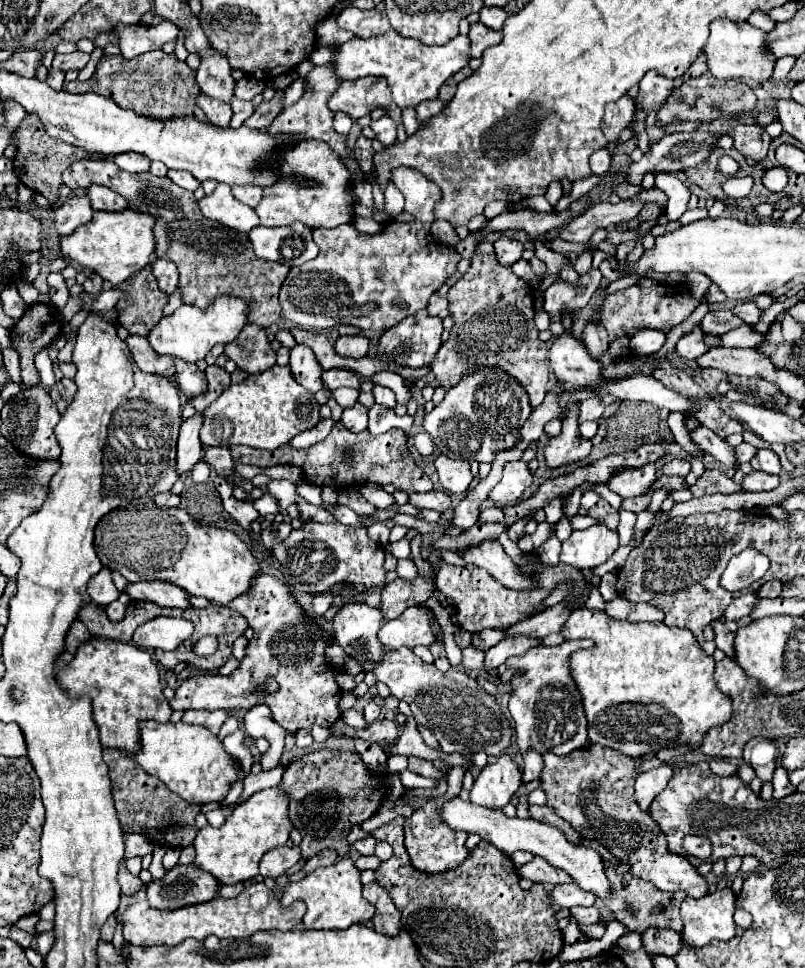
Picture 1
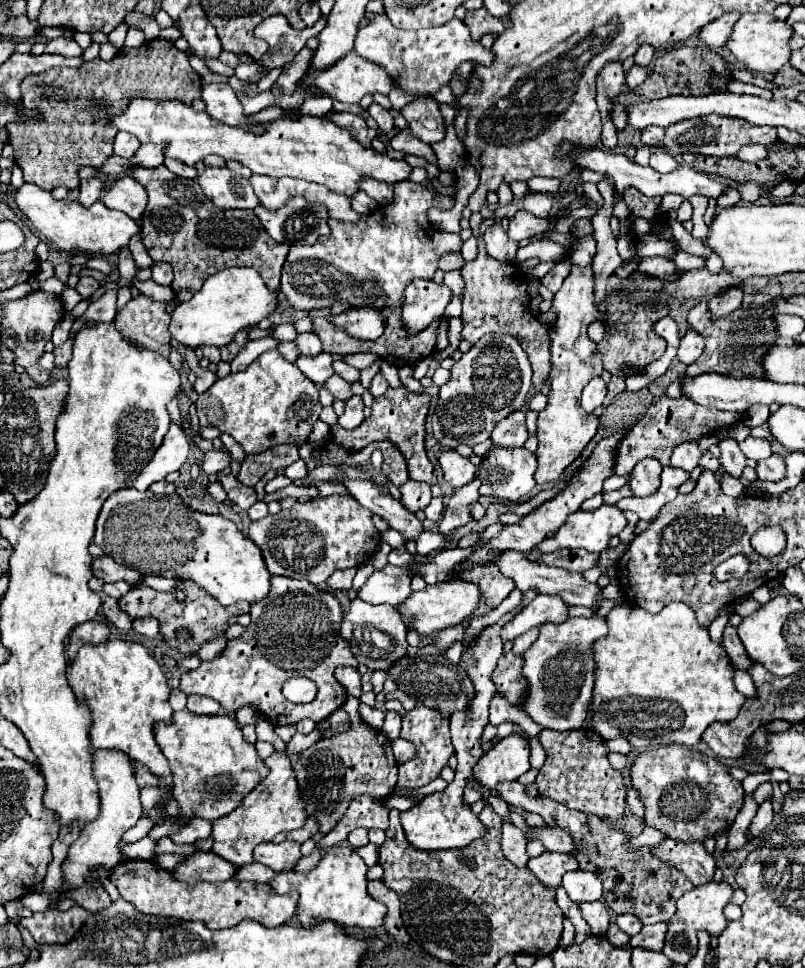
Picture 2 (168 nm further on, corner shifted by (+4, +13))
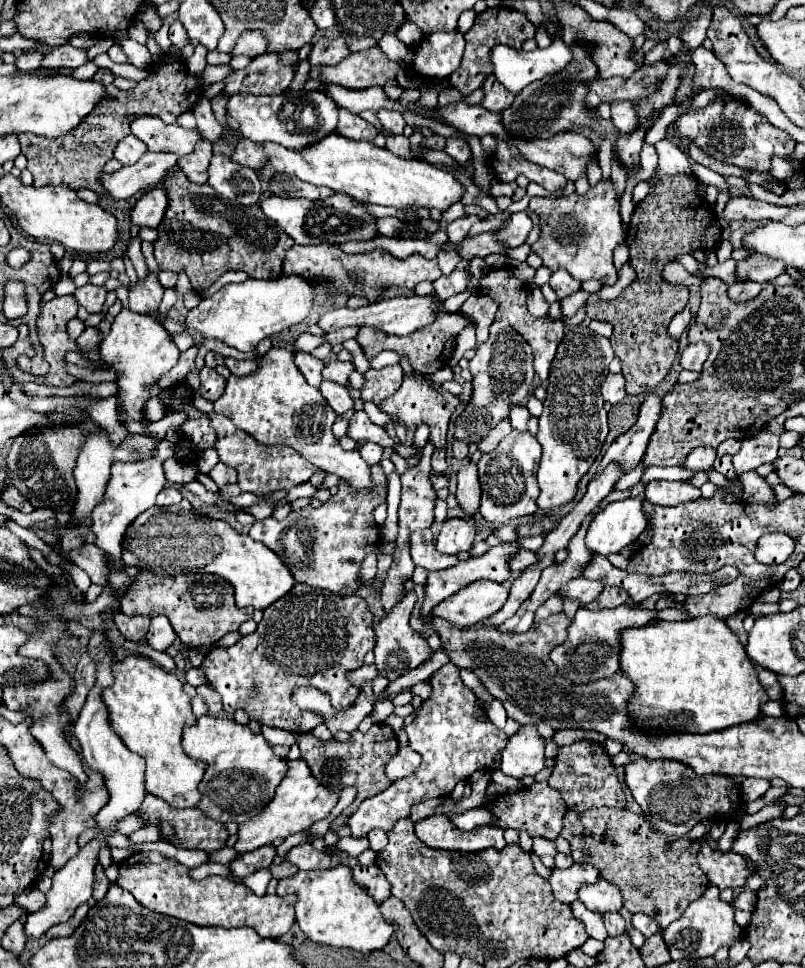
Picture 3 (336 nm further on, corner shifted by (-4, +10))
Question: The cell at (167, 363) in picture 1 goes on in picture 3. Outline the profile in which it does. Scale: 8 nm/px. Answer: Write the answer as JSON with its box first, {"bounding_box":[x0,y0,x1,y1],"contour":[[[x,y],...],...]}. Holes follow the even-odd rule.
{"bounding_box":[129,272,163,314],"contour":[[[149,272],[143,282],[137,282],[129,290],[129,310],[137,314],[155,314],[163,298],[163,286],[157,280],[157,274]]]}

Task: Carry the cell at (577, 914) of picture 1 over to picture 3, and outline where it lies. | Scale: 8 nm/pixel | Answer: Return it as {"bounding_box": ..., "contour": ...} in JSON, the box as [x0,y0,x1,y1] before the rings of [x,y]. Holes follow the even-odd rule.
{"bounding_box":[603,912,625,936],"contour":[[[605,912],[603,918],[605,918],[605,928],[607,928],[609,936],[621,936],[625,932],[625,920],[621,914]]]}

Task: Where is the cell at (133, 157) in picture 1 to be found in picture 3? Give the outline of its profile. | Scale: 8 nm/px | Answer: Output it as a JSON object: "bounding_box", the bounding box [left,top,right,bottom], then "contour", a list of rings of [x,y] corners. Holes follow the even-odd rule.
{"bounding_box":[115,134,147,166],"contour":[[[129,134],[129,136],[125,136],[125,138],[117,144],[117,148],[115,148],[115,158],[117,158],[121,164],[131,166],[131,164],[135,164],[145,152],[147,152],[147,146],[145,146],[135,134]]]}

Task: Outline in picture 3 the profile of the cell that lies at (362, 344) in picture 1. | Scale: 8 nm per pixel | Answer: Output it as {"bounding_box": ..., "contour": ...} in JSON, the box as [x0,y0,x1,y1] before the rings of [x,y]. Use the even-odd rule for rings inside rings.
{"bounding_box":[319,296,439,336],"contour":[[[399,296],[399,298],[389,298],[389,300],[381,300],[381,302],[375,302],[375,304],[369,304],[369,306],[363,306],[363,308],[357,308],[357,310],[351,310],[351,308],[335,308],[335,310],[329,310],[321,316],[319,320],[319,326],[325,330],[325,332],[333,332],[333,330],[339,330],[339,328],[345,328],[343,324],[357,324],[357,326],[371,326],[383,334],[393,334],[393,336],[407,336],[411,332],[415,332],[419,326],[427,326],[435,320],[435,312],[439,312],[439,306],[437,306],[437,300],[435,298],[429,298],[429,296]]]}

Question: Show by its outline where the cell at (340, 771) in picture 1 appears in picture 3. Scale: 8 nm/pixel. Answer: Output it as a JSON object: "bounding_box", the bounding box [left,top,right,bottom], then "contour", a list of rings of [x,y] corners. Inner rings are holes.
{"bounding_box":[297,724,399,832],"contour":[[[375,724],[367,732],[355,730],[347,742],[337,742],[337,740],[323,742],[323,740],[317,740],[313,734],[303,734],[303,736],[299,734],[297,744],[301,748],[301,758],[307,762],[311,774],[317,778],[319,784],[323,784],[329,790],[343,790],[347,786],[357,788],[357,796],[355,796],[353,804],[347,806],[341,812],[341,816],[337,816],[331,822],[333,832],[337,832],[349,820],[349,816],[359,808],[359,804],[365,798],[371,798],[371,796],[383,792],[387,786],[391,786],[391,780],[385,774],[385,766],[397,754],[399,744],[397,744],[395,732],[387,724]]]}

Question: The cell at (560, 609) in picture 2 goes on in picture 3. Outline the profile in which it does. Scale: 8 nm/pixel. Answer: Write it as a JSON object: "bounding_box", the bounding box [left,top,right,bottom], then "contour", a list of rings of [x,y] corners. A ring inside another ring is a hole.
{"bounding_box":[559,578,605,606],"contour":[[[575,578],[575,580],[569,582],[567,588],[563,588],[563,590],[559,592],[559,598],[561,598],[561,600],[565,600],[565,598],[577,600],[581,606],[587,606],[589,602],[593,602],[593,600],[599,596],[599,592],[601,592],[603,588],[605,588],[605,586],[603,586],[601,582],[589,582],[587,578]]]}

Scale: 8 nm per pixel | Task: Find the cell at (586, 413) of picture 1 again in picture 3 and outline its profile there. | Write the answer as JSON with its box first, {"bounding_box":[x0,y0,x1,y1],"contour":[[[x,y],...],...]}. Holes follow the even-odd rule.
{"bounding_box":[601,374,625,404],"contour":[[[609,374],[601,386],[601,394],[605,402],[617,404],[625,398],[625,382],[621,374]]]}

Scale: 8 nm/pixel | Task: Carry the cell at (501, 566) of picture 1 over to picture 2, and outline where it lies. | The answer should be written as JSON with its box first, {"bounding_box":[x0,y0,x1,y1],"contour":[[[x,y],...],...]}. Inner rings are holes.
{"bounding_box":[497,551,621,607],"contour":[[[507,551],[499,557],[497,561],[497,567],[503,575],[507,575],[509,579],[515,581],[515,587],[521,589],[521,591],[527,591],[527,589],[537,589],[539,593],[545,593],[545,595],[561,595],[567,603],[571,605],[583,605],[583,607],[593,607],[595,605],[595,599],[601,597],[601,601],[605,599],[617,599],[621,597],[621,593],[617,591],[617,583],[611,583],[607,589],[599,591],[599,587],[595,583],[589,583],[583,579],[581,573],[571,573],[571,571],[563,571],[563,569],[557,569],[557,567],[549,567],[549,565],[543,565],[543,563],[531,563],[525,559],[523,553],[519,551]]]}

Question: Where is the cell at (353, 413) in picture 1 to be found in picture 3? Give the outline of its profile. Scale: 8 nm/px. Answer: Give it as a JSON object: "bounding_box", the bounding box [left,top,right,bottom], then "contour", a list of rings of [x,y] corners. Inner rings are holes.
{"bounding_box":[347,410,393,448],"contour":[[[357,410],[351,420],[349,420],[349,432],[347,432],[353,440],[369,440],[369,442],[377,442],[383,448],[393,446],[393,440],[389,438],[389,434],[385,432],[385,428],[373,424],[369,420],[369,416],[365,414],[365,410]]]}

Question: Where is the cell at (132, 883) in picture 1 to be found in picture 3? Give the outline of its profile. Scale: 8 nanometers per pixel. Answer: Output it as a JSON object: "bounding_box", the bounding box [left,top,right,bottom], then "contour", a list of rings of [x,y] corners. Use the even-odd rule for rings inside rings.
{"bounding_box":[101,654,205,808],"contour":[[[131,654],[131,656],[125,656],[123,660],[113,662],[113,676],[115,676],[115,682],[113,682],[113,686],[109,686],[101,692],[101,700],[109,712],[109,726],[115,730],[115,734],[123,740],[123,744],[129,750],[133,750],[145,758],[145,762],[147,762],[147,778],[145,778],[147,792],[165,800],[171,808],[195,806],[199,800],[197,784],[203,778],[205,764],[189,758],[181,748],[183,728],[191,726],[195,722],[195,716],[191,714],[191,698],[183,692],[183,684],[179,682],[179,678],[175,674],[159,668],[153,660],[149,660],[141,654]]]}

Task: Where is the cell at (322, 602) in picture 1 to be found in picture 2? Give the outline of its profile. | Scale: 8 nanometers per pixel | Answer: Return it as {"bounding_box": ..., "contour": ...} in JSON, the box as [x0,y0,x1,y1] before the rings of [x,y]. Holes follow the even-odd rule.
{"bounding_box":[327,567,357,591],"contour":[[[357,567],[345,569],[345,571],[335,571],[335,573],[329,577],[327,585],[329,585],[333,591],[339,591],[339,589],[347,591],[347,589],[351,589],[351,583],[353,583],[355,573],[357,573]]]}

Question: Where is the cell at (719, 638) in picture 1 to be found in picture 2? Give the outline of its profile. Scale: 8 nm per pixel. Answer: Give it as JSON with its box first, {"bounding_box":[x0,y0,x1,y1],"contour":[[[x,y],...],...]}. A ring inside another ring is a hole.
{"bounding_box":[721,625,753,671],"contour":[[[727,625],[727,627],[725,627],[725,631],[723,631],[723,641],[721,641],[721,643],[723,643],[725,651],[729,653],[731,663],[733,663],[735,669],[747,671],[747,669],[751,667],[753,661],[747,657],[747,651],[745,651],[745,647],[743,647],[739,635],[737,635],[737,629],[735,629],[733,625]]]}

